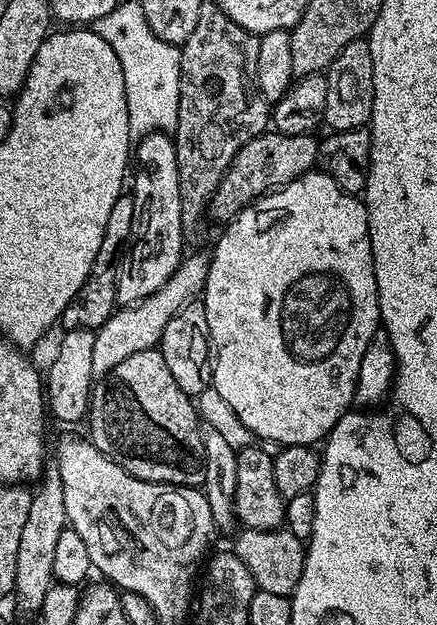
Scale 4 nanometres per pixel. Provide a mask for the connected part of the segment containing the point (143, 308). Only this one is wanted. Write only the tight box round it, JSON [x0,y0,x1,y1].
[92,255,209,381]

